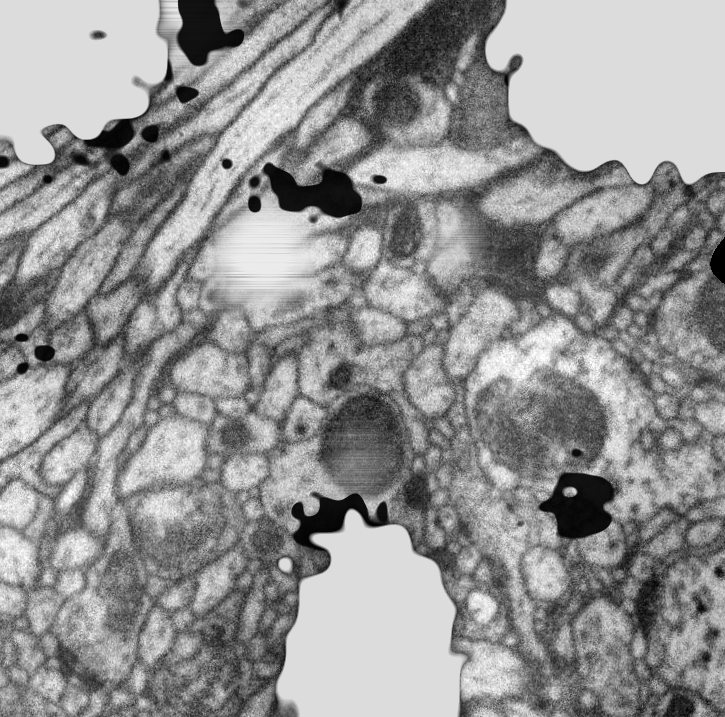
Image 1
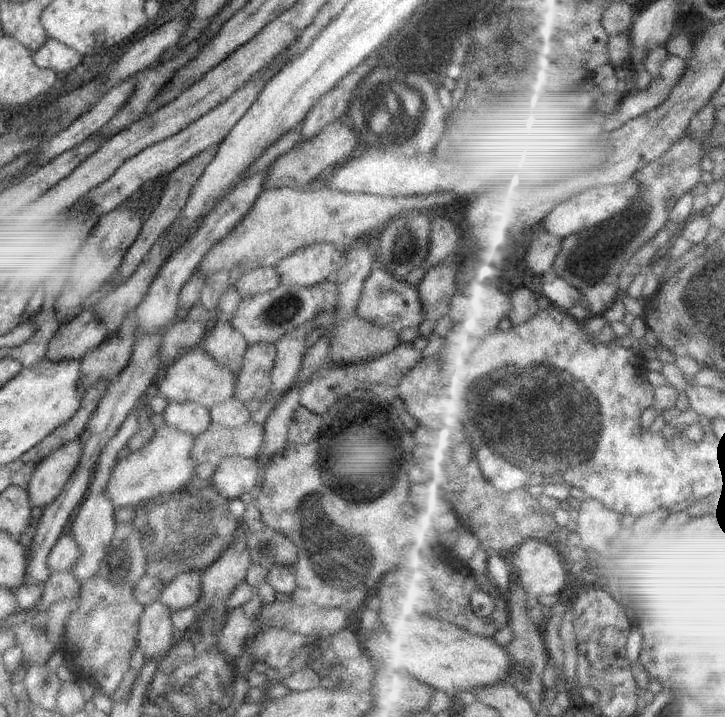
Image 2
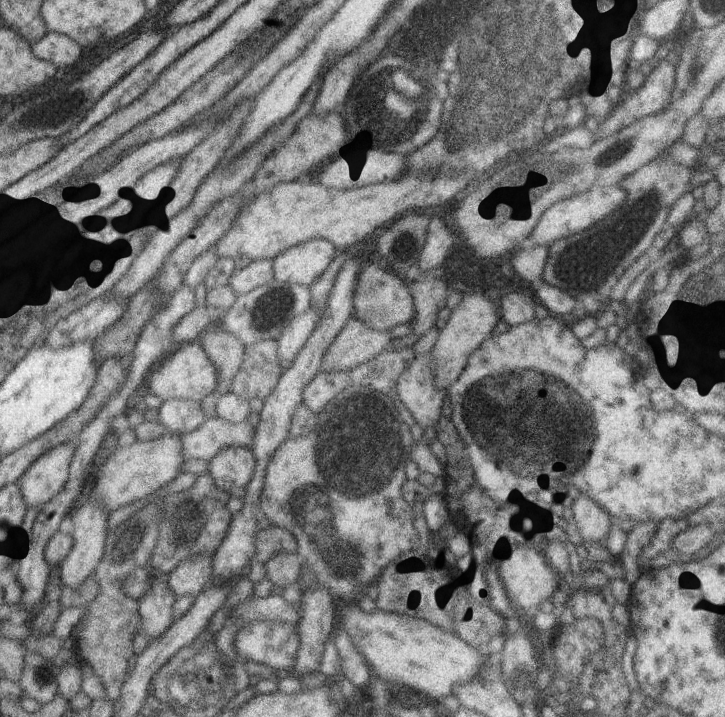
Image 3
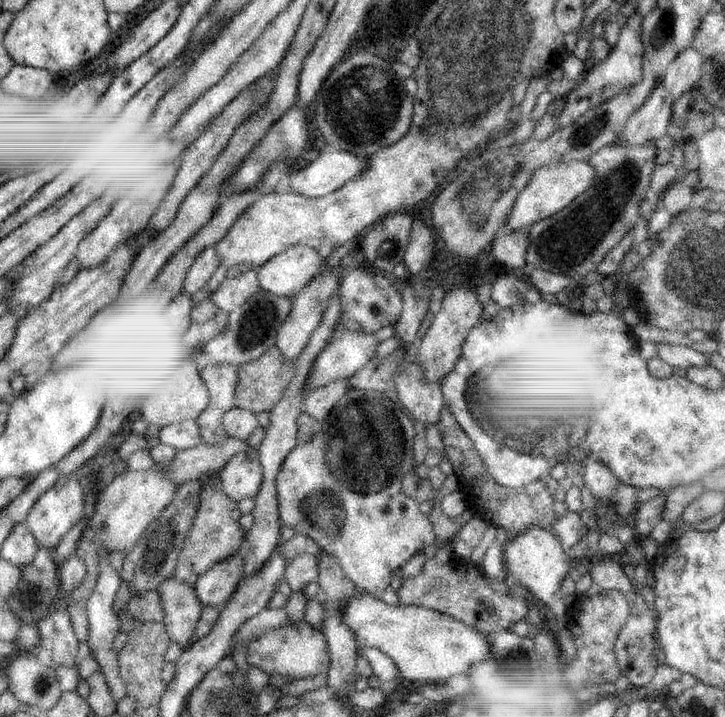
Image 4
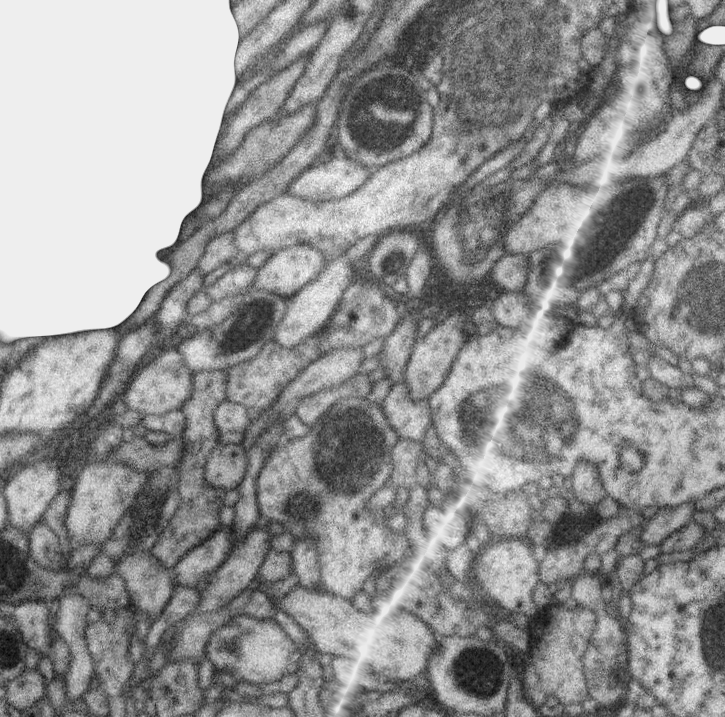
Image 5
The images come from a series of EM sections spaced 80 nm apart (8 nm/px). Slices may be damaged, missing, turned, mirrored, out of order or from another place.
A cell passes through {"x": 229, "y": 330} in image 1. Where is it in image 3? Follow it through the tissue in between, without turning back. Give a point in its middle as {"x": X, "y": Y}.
{"x": 225, "y": 352}

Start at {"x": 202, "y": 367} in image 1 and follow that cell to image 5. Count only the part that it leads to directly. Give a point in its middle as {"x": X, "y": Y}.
{"x": 162, "y": 387}

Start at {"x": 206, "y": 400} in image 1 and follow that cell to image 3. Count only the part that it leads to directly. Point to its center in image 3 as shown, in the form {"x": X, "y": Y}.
{"x": 184, "y": 416}

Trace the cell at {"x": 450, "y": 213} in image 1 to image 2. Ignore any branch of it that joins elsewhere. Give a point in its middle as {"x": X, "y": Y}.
{"x": 445, "y": 238}

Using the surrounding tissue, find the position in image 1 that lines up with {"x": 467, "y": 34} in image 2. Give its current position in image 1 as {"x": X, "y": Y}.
{"x": 468, "y": 28}

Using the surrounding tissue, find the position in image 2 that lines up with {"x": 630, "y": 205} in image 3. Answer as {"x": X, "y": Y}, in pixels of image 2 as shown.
{"x": 631, "y": 199}

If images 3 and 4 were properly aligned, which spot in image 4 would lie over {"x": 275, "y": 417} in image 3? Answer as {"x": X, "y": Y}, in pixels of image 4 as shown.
{"x": 282, "y": 426}

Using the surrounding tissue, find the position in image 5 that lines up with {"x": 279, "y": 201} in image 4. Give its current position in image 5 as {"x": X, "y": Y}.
{"x": 293, "y": 199}

